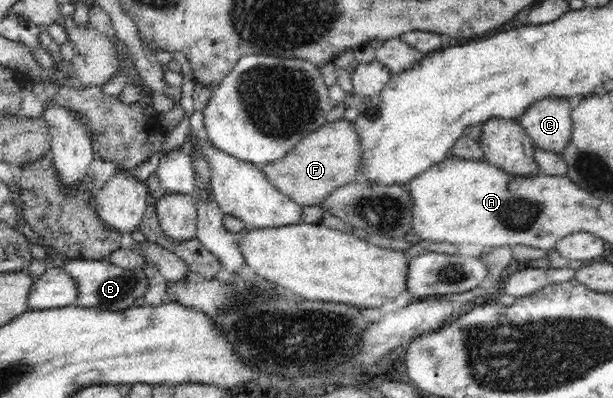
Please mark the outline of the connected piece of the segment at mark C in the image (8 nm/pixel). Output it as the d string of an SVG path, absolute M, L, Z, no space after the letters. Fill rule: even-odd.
M546 98L530 105L516 120L535 147L561 155L571 138L572 111L566 99Z

